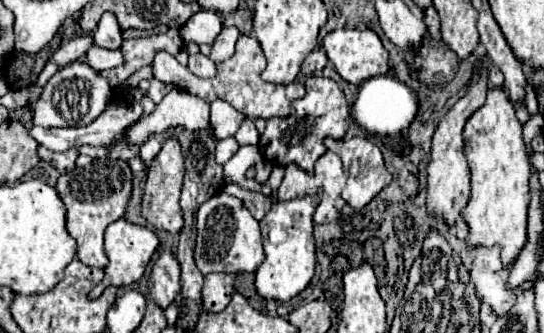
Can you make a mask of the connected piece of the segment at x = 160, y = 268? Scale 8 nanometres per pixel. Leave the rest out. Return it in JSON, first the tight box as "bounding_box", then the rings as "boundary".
{"bounding_box":[149,251,181,309],"boundary":[[[163,251],[157,263],[153,265],[153,271],[149,277],[149,297],[161,309],[167,309],[171,303],[175,303],[181,291],[179,273],[181,273],[181,267],[177,265],[175,255],[171,251]]]}

